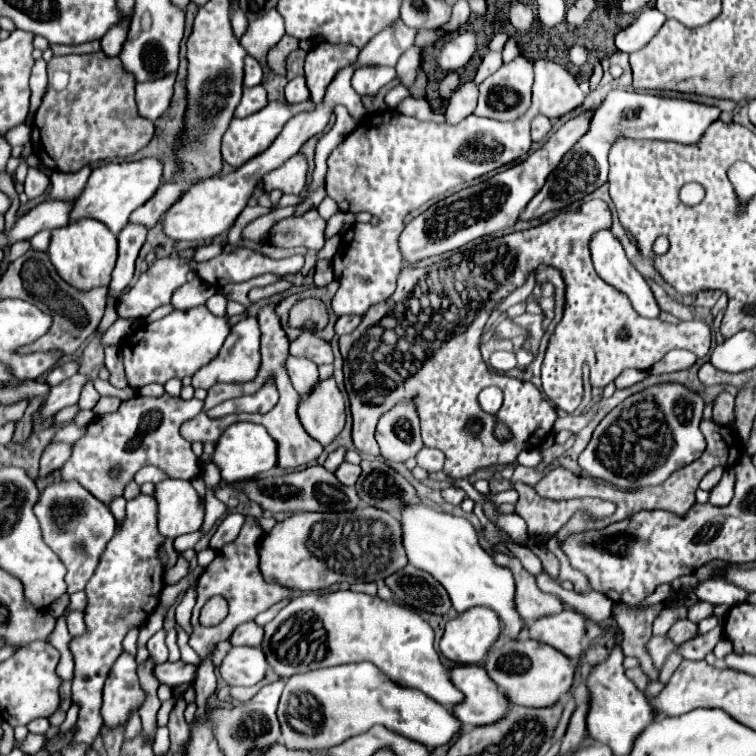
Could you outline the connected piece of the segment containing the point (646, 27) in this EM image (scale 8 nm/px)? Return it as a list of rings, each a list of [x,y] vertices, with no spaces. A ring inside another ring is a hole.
[[[644,8],[634,24],[630,24],[628,28],[616,34],[616,48],[626,54],[632,54],[644,48],[664,22],[666,22],[666,16],[662,12],[658,12],[656,8]]]

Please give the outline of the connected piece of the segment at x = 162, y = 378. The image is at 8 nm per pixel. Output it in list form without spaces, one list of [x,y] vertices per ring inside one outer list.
[[[196,306],[190,310],[174,310],[162,320],[142,324],[120,344],[120,352],[124,356],[126,380],[134,390],[138,390],[152,382],[166,384],[170,378],[192,376],[200,366],[208,364],[208,360],[212,360],[218,354],[228,332],[230,326],[226,324],[226,318],[210,314],[206,306]]]

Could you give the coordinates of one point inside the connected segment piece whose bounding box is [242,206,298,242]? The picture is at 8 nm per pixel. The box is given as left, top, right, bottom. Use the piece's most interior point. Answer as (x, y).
(256, 230)

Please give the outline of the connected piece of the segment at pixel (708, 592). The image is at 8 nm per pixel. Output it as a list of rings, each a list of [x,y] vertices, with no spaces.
[[[712,578],[706,580],[702,584],[698,584],[696,588],[696,596],[700,600],[708,600],[710,604],[728,604],[728,606],[736,606],[742,602],[748,602],[750,592],[734,582],[728,582],[724,578]]]

